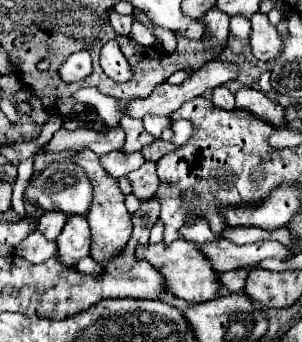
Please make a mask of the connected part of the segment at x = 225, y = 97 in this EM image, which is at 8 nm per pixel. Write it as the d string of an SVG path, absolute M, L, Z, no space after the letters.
M218 86L218 88L212 90L212 104L216 108L222 108L222 110L234 110L236 108L234 94L224 86Z

